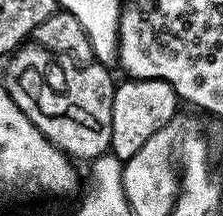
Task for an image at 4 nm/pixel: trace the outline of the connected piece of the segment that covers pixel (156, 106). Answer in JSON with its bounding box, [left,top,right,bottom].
[110,78,178,161]

